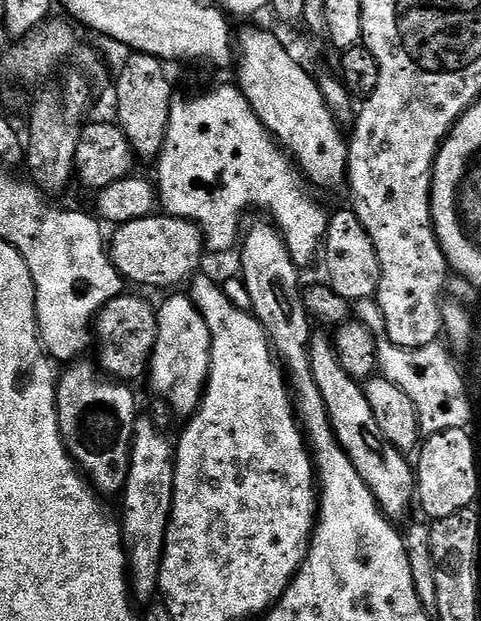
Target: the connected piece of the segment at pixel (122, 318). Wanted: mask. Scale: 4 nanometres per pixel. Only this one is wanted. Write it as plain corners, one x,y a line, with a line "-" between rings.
124,293
116,297
100,310
93,324
93,339
95,349
97,345
97,357
95,356
98,368
106,376
122,382
132,382
131,379
141,378
148,372
149,361
153,356
155,339
158,337
157,312
147,300
131,293

